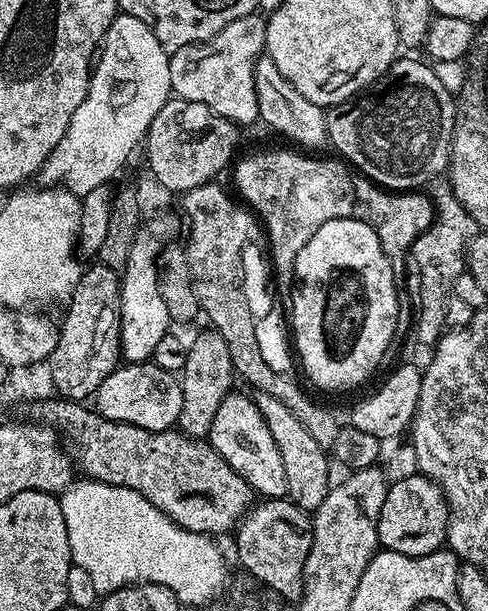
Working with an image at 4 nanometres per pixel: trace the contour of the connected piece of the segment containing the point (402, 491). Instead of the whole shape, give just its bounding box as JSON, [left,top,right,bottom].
[377,475,449,557]

